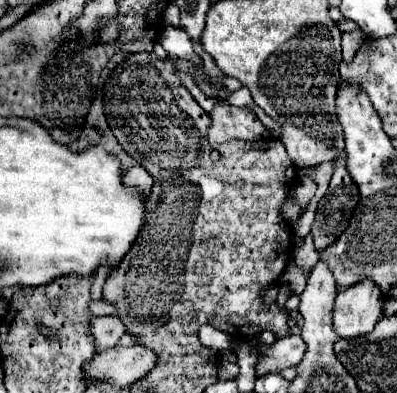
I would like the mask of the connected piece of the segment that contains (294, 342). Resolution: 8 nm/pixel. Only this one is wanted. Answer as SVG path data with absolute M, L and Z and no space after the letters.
M287 335L283 339L277 339L273 345L265 347L257 337L251 339L251 343L255 347L259 347L259 351L263 353L263 359L257 365L257 375L265 375L271 371L281 371L285 367L293 367L297 363L301 363L307 345L303 345L301 335Z

